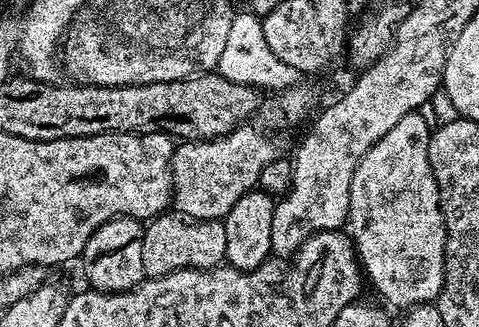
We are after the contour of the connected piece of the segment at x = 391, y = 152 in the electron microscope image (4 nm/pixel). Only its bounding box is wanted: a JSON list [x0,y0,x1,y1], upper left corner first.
[347,112,446,307]

